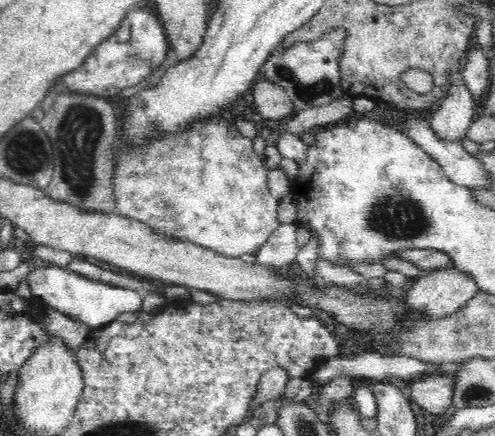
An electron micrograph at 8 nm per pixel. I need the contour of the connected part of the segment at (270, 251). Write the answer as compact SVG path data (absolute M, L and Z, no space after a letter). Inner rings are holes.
M282 223L270 234L268 240L258 249L257 262L264 267L275 270L285 270L296 261L298 241L296 237L297 224Z

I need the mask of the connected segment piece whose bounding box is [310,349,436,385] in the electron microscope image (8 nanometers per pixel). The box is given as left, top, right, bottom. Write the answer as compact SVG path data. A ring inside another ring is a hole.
M374 349L360 354L353 354L346 357L330 357L322 366L316 367L311 370L310 378L316 380L318 384L323 385L328 382L330 378L338 374L348 374L350 377L365 378L374 382L385 381L392 379L392 381L400 382L400 380L408 381L413 378L420 377L424 374L431 374L436 364L420 362L415 358L406 358L399 355L386 354L385 352Z

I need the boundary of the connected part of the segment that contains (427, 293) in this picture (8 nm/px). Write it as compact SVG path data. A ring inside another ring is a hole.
M439 269L421 273L408 291L413 310L435 316L456 313L479 292L476 280L462 270Z

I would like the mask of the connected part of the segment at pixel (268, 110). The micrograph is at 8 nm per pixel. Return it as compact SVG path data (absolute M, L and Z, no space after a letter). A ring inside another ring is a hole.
M256 80L248 93L252 94L253 102L264 119L280 120L294 114L293 102L286 89L279 84L269 80Z

